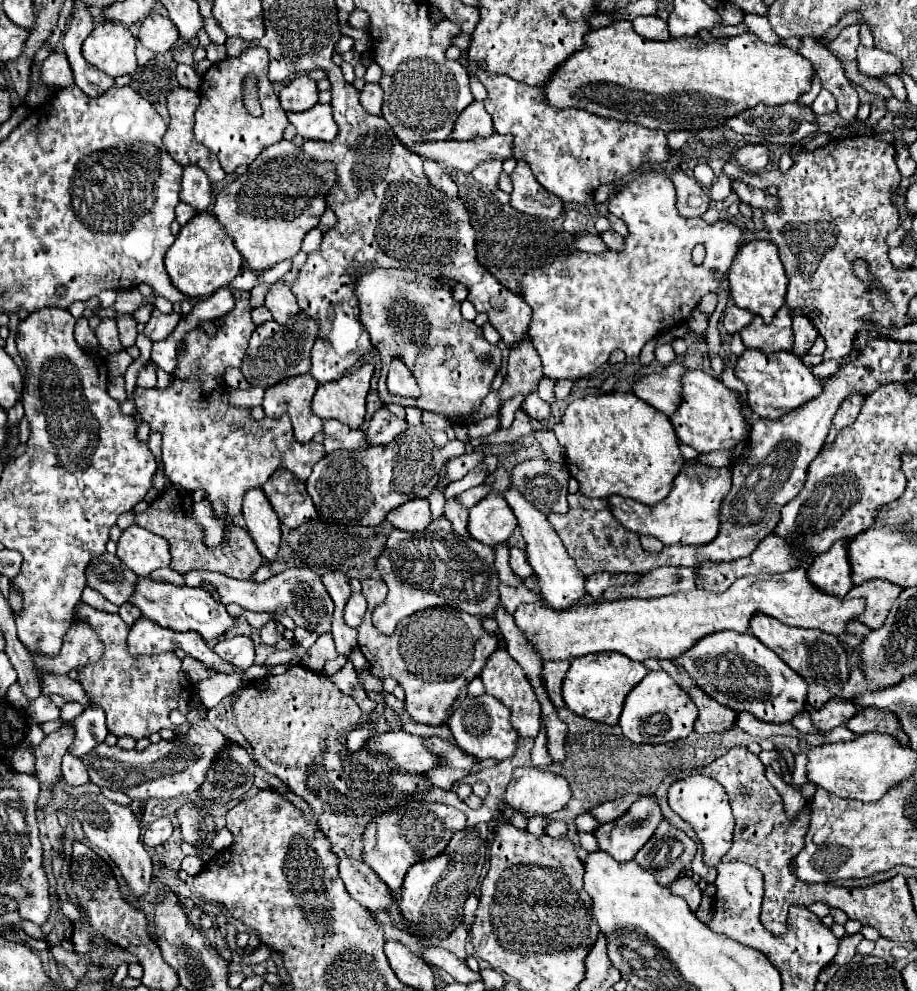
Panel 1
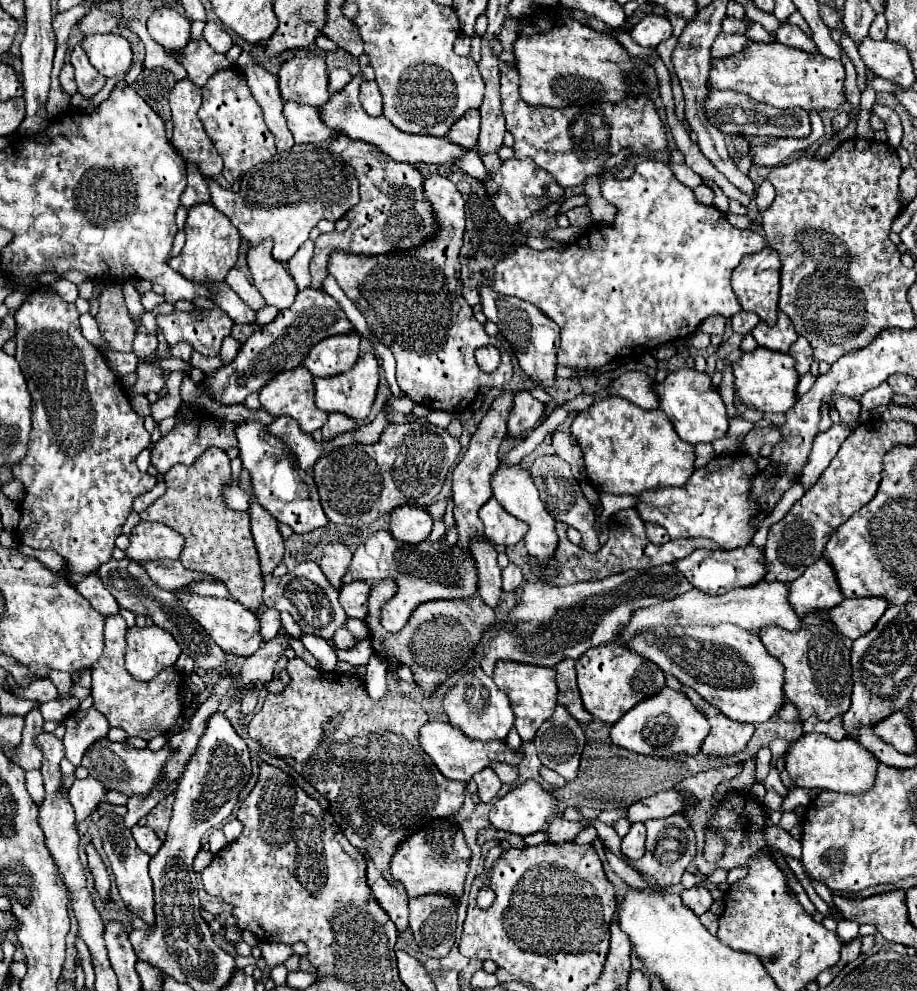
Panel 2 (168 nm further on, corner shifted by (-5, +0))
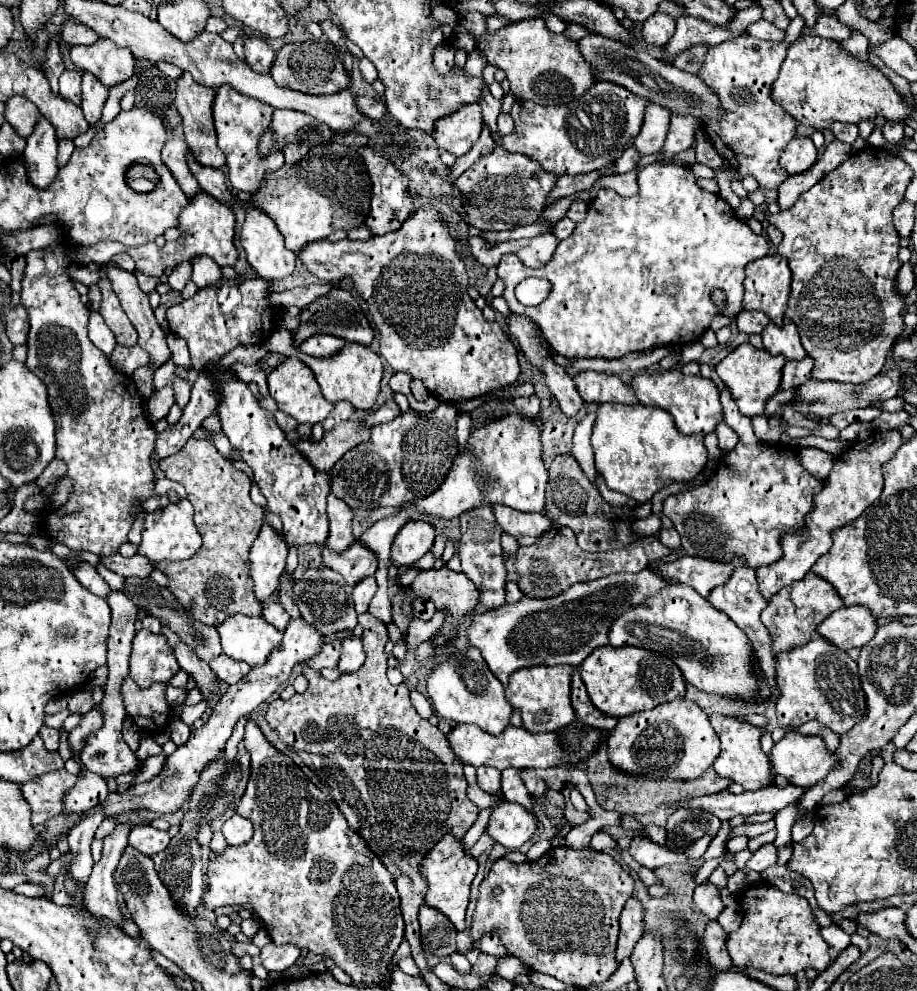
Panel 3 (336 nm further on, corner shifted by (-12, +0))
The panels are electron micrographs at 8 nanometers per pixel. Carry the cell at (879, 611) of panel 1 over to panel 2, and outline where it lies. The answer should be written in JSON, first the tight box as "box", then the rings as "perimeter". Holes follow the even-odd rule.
{"box":[831,596,889,640],"perimeter":[[[883,596],[849,598],[839,606],[831,608],[831,622],[841,630],[843,636],[855,640],[865,632],[873,630],[879,618],[889,608],[889,600]]]}

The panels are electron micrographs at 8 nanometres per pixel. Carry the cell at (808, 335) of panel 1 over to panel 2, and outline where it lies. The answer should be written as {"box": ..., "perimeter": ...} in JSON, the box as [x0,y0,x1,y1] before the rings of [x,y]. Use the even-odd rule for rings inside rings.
{"box":[789,336,813,374],"perimeter":[[[799,336],[799,338],[795,340],[795,344],[791,346],[789,354],[797,360],[797,366],[795,366],[795,368],[797,368],[799,374],[809,372],[809,366],[811,366],[811,362],[813,362],[813,348],[811,348],[811,344],[805,340],[805,336]]]}

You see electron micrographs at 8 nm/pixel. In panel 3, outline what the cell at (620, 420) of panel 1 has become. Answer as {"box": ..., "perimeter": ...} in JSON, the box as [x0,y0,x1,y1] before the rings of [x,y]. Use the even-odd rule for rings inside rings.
{"box":[592,404,708,504],"perimeter":[[[602,404],[592,432],[592,446],[596,470],[604,476],[606,484],[638,504],[648,502],[660,488],[672,482],[694,480],[708,462],[704,436],[680,434],[666,410],[644,404]]]}

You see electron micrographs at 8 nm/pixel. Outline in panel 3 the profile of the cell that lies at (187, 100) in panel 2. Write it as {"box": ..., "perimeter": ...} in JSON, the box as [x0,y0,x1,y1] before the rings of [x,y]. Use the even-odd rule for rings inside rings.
{"box":[176,72,226,168],"perimeter":[[[184,72],[178,80],[176,80],[176,110],[182,116],[182,124],[184,124],[184,136],[186,136],[186,144],[192,150],[194,158],[202,164],[202,166],[210,166],[210,168],[224,168],[226,160],[222,150],[216,144],[216,130],[214,130],[214,118],[212,118],[212,104],[214,104],[214,96],[216,96],[216,88],[206,88],[202,84],[196,84],[196,80]]]}

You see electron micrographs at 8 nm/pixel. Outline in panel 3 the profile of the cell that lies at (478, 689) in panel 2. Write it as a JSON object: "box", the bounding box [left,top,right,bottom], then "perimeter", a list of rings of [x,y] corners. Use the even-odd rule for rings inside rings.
{"box":[426,646,512,734],"perimeter":[[[474,646],[462,648],[438,662],[426,676],[426,690],[440,718],[456,724],[476,724],[490,734],[500,734],[510,724],[512,706],[504,696],[504,686],[498,684],[498,678],[494,678],[490,668],[486,668],[482,654]]]}

